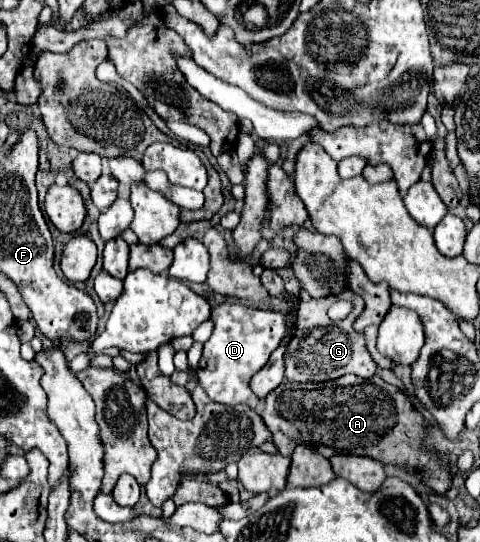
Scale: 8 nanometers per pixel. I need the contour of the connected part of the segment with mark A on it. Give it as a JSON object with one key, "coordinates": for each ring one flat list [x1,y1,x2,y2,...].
{"coordinates":[[345,374,333,382,299,384,285,380,265,398,261,418,273,434,273,444,281,454,293,452,297,444,307,444,325,458,335,454,357,454,383,464,405,464,409,470,417,470,417,476,437,492,445,492,451,486,447,468,415,444,423,438,423,416,397,386,383,382,379,376,359,378,355,374]]}

